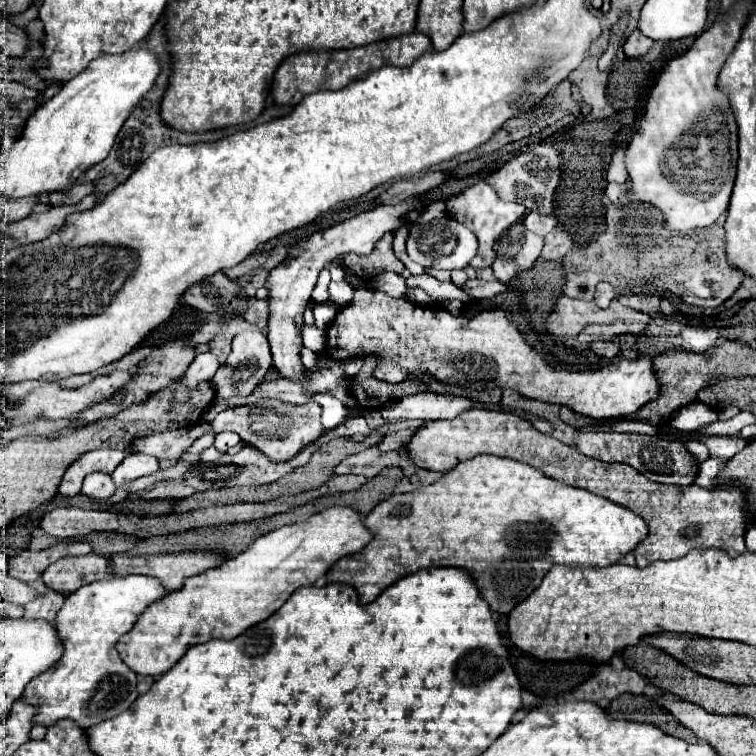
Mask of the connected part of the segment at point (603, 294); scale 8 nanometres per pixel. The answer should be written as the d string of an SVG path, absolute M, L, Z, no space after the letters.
M600 283L600 285L596 285L596 295L594 295L594 301L596 301L596 305L598 307L608 307L610 305L610 301L616 297L616 291L614 291L614 287L612 285L608 285L608 283Z

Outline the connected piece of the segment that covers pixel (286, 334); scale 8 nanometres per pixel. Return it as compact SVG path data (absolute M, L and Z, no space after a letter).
M418 197L406 199L396 205L380 205L370 211L364 211L360 215L354 215L352 219L336 223L324 231L316 231L308 239L288 247L288 255L292 257L292 261L282 261L280 265L276 265L266 279L268 305L270 305L268 341L270 341L270 351L272 351L272 365L280 373L280 377L298 381L304 385L308 383L308 369L302 365L302 359L300 359L300 351L304 347L300 329L302 329L302 315L304 315L306 307L310 305L310 293L316 285L320 271L330 261L336 261L342 255L372 253L374 245L386 231L394 231L404 223L414 223L416 217L422 213L422 209L424 209L424 205Z

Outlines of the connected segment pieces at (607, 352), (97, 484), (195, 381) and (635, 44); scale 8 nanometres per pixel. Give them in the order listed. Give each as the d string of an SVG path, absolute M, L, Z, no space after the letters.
M596 341L590 345L590 349L600 355L600 357L606 357L606 359L612 359L620 353L620 345L614 343L614 341Z
M92 473L84 479L82 493L92 499L110 499L116 493L116 483L106 473Z
M200 353L190 363L188 371L182 377L182 385L186 387L198 387L202 381L212 381L212 377L218 371L218 359L212 353Z
M636 29L636 31L632 31L632 35L626 39L626 43L624 43L624 53L626 53L626 57L642 57L642 55L646 55L646 53L652 49L652 45L654 45L654 41L648 39L648 37L644 37L644 35L638 33L638 29Z

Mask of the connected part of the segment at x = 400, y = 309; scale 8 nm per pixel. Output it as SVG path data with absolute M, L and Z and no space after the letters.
M356 289L354 299L338 311L326 331L326 353L336 361L372 355L380 361L374 367L374 377L388 383L402 383L428 373L436 381L470 389L510 387L522 397L566 405L590 419L628 417L660 393L652 359L648 357L638 357L636 361L620 359L604 369L552 369L526 345L522 333L506 319L502 309L482 311L474 317L454 317L446 309L420 307L406 297L392 299L374 289Z

